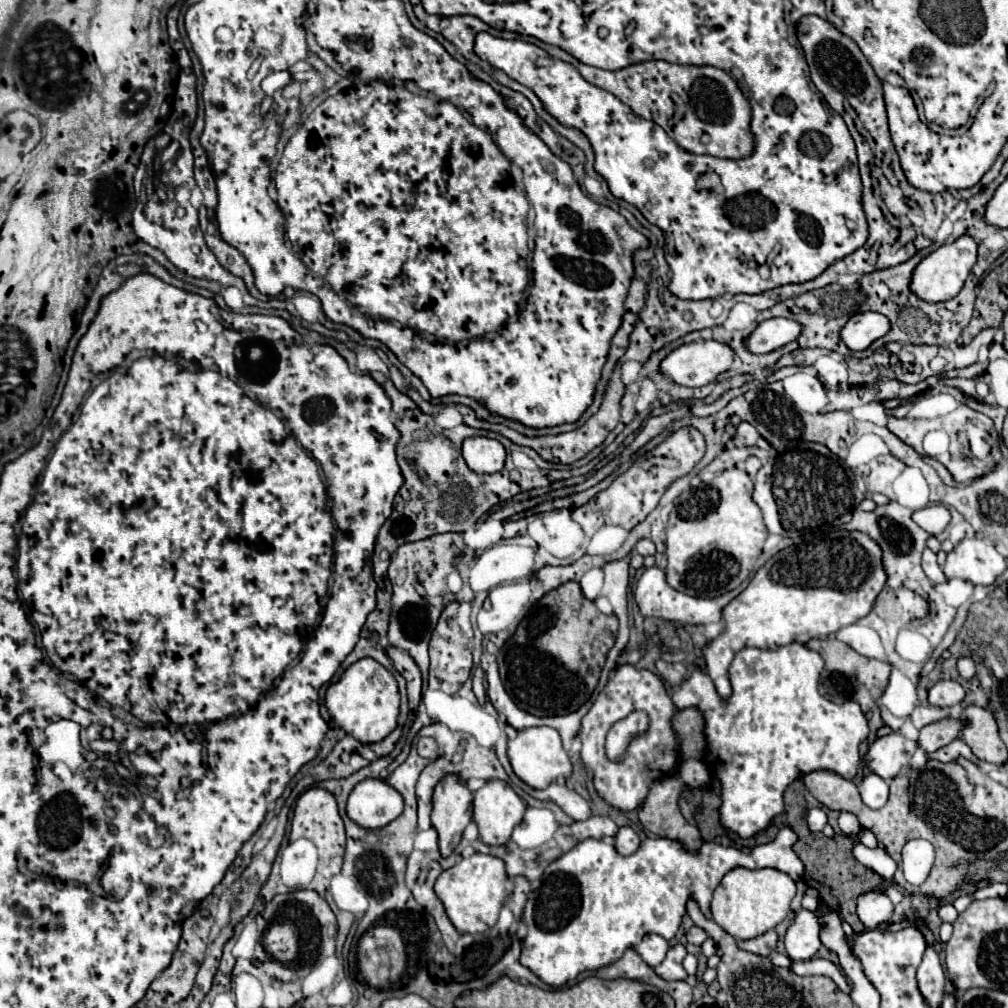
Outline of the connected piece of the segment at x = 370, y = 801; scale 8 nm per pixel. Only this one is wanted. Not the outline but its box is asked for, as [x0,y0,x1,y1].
[346,778,402,830]

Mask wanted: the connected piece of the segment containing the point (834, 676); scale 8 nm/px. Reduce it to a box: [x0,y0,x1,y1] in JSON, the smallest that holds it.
[806,636,892,712]

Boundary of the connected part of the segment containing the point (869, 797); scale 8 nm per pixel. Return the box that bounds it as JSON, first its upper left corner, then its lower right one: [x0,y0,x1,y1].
[858,772,888,808]

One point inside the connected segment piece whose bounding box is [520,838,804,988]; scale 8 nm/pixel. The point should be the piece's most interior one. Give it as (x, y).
(594, 903)

